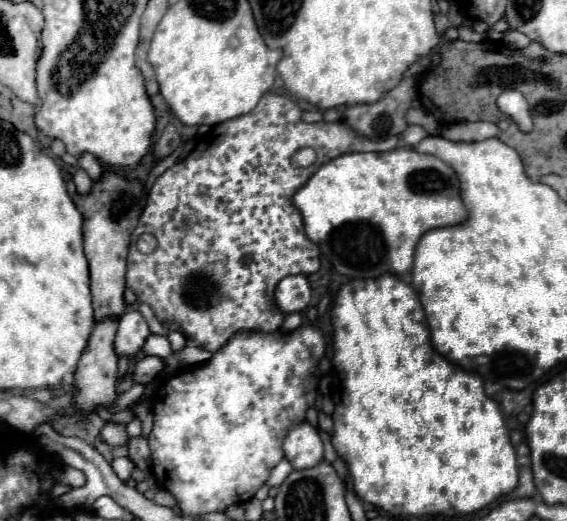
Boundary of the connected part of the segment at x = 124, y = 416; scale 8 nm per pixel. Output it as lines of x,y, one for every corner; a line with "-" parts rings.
95,407
95,409
93,409
93,413
95,413
95,415
99,415
99,417
103,417
105,421
117,421
119,423
125,423
125,425
127,425
127,423
135,417
135,415
131,413
128,408
120,411
119,413
113,414
109,413
107,409
103,409
103,407

